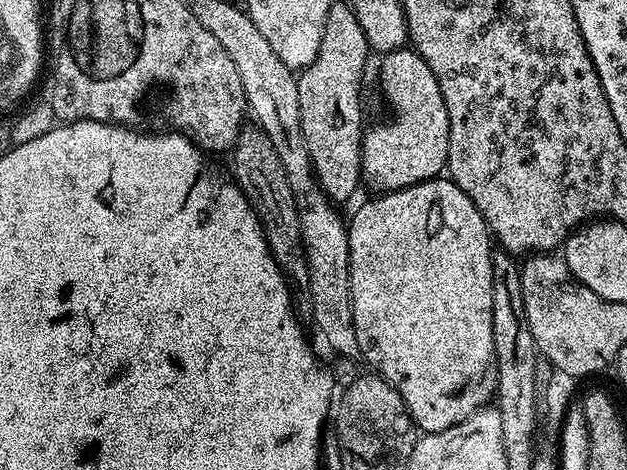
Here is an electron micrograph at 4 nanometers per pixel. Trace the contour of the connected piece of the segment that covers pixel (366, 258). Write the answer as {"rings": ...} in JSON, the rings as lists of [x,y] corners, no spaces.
{"rings":[[[441,176],[431,178],[428,182],[419,182],[401,190],[390,190],[377,193],[369,202],[364,202],[352,214],[352,222],[347,223],[348,247],[350,248],[350,292],[352,293],[352,311],[354,312],[354,332],[358,336],[358,344],[363,361],[368,361],[373,371],[386,379],[402,396],[408,414],[421,431],[433,434],[439,430],[450,428],[462,420],[475,414],[480,407],[480,398],[444,398],[444,394],[456,394],[464,382],[476,382],[476,378],[489,377],[494,366],[492,357],[492,335],[484,332],[479,334],[476,330],[459,330],[456,326],[484,326],[492,324],[492,289],[490,288],[490,268],[492,267],[493,243],[490,241],[488,226],[483,216],[474,208],[470,196],[462,192],[452,183],[451,178]]]}

